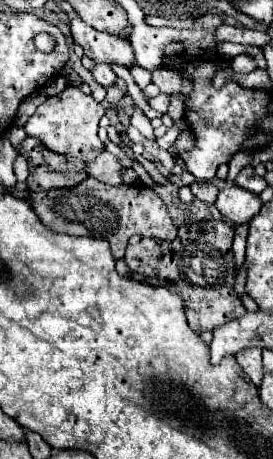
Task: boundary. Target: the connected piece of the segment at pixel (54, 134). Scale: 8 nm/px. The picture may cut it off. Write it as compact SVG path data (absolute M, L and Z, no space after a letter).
M66 87L66 93L50 97L46 103L42 103L24 129L30 137L38 137L46 149L88 163L94 161L104 147L98 137L98 121L104 117L104 113L106 107L94 101L92 95L84 95L78 87Z

